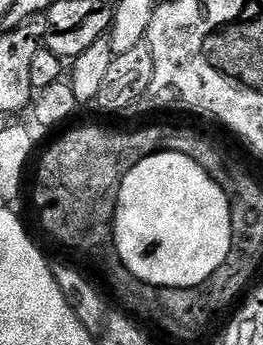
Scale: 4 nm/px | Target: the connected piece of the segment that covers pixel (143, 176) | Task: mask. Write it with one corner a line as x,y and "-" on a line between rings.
165,150
159,154
152,154
147,160
135,164
135,168
131,168
131,172
127,172
117,197
117,215
113,218
113,240
117,255
121,258
121,265
128,268
137,277
137,280
145,283
146,286
162,286
163,288
198,286
203,284
203,280
207,280
212,274
216,274
217,269
227,260
227,256
235,244
235,214
229,209
229,197
225,195
221,185
199,164
195,164
195,160

